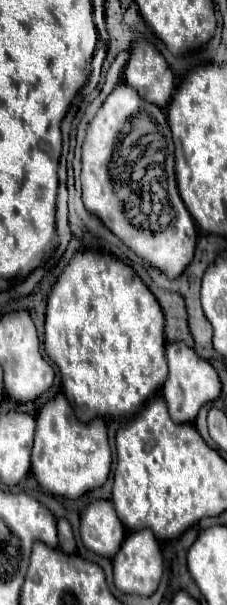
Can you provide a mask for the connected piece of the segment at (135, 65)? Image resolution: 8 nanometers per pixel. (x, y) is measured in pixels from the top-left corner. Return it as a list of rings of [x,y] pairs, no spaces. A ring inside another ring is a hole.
[[[146,40],[134,42],[130,60],[124,68],[124,82],[132,86],[140,98],[164,108],[174,90],[174,74],[164,56]]]

